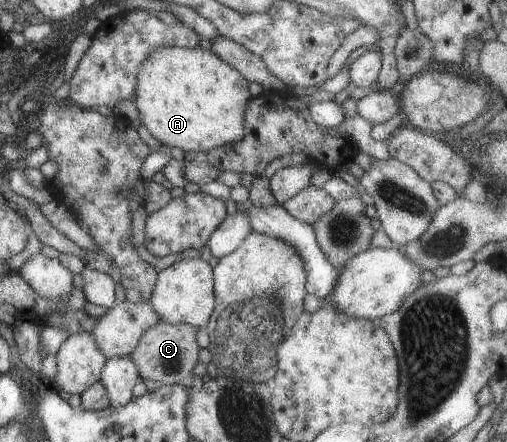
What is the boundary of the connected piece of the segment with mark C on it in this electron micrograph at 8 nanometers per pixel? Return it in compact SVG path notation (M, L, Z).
M154 323L140 337L134 351L128 355L136 365L136 373L143 381L152 381L156 386L187 382L197 364L199 347L196 345L198 329L184 324Z

